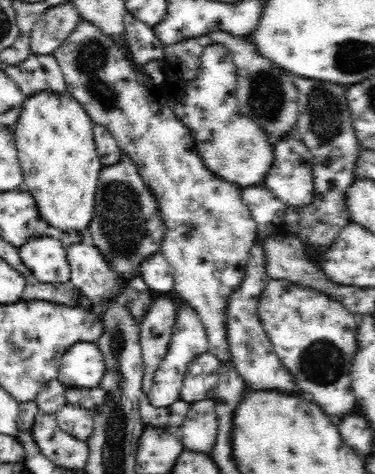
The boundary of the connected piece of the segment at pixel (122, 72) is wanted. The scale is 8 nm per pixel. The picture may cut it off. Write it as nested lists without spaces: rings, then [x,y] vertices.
[[[81,18],[63,45],[52,54],[63,72],[67,93],[79,101],[95,124],[108,129],[120,145],[123,156],[135,164],[145,186],[156,197],[159,216],[166,227],[159,251],[171,266],[174,290],[199,314],[209,340],[208,352],[222,365],[229,365],[232,355],[227,341],[226,305],[231,293],[243,281],[249,250],[255,243],[258,229],[250,209],[242,202],[242,189],[207,170],[199,158],[192,133],[172,109],[151,107],[151,99],[143,95],[151,95],[151,88],[155,86],[133,66],[123,48],[97,26]]]

